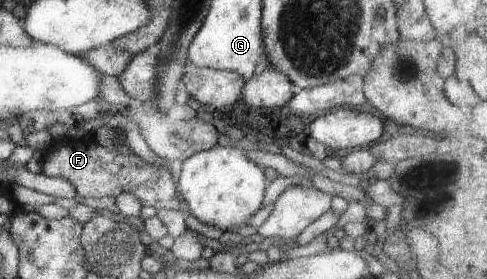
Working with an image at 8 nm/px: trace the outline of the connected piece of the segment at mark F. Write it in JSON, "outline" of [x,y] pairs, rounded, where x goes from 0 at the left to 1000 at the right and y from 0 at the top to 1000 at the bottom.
{"outline":[[[236,455],[234,484],[238,502],[226,523],[205,520],[189,480],[172,480],[162,502],[140,487],[119,505],[109,498],[84,541],[88,566],[82,627],[133,642],[150,670],[148,695],[164,703],[166,713],[214,703],[236,710],[248,692],[261,692],[275,703],[294,738],[310,738],[318,753],[372,749],[361,659],[345,606],[347,577],[335,570],[335,591],[302,584],[259,520],[259,473]]]}

